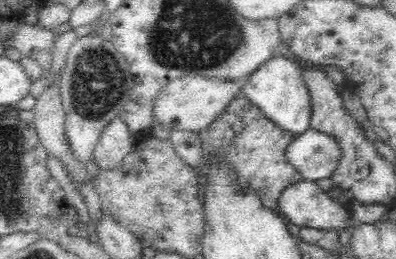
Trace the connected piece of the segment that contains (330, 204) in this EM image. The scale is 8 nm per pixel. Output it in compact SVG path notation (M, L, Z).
M301 180L297 184L285 188L280 197L277 210L289 221L298 227L308 227L321 231L335 231L339 234L355 229L353 212L348 205L342 205L329 196L315 183L315 181Z

